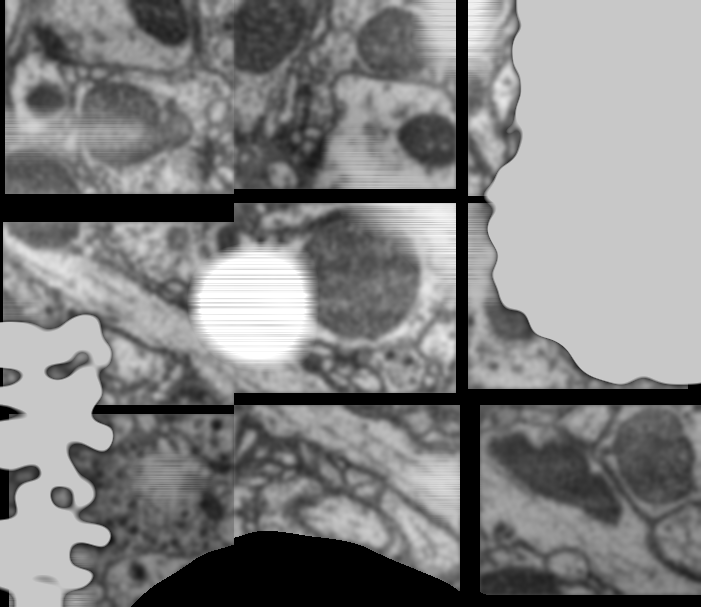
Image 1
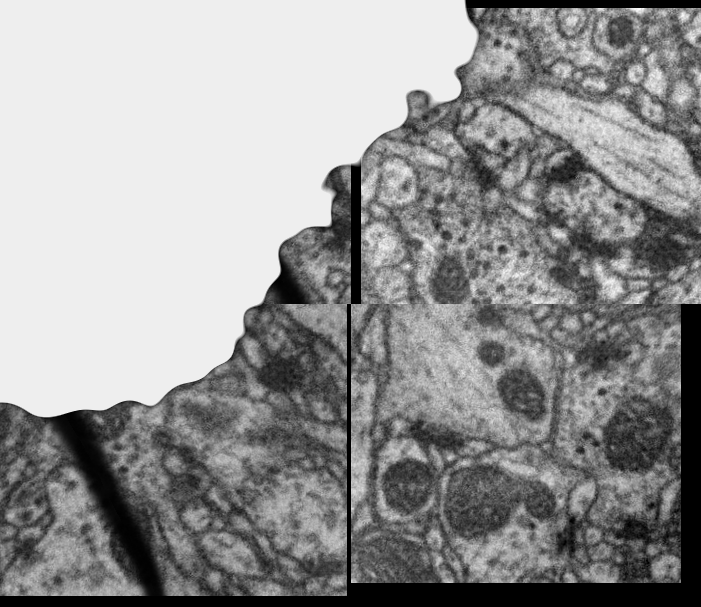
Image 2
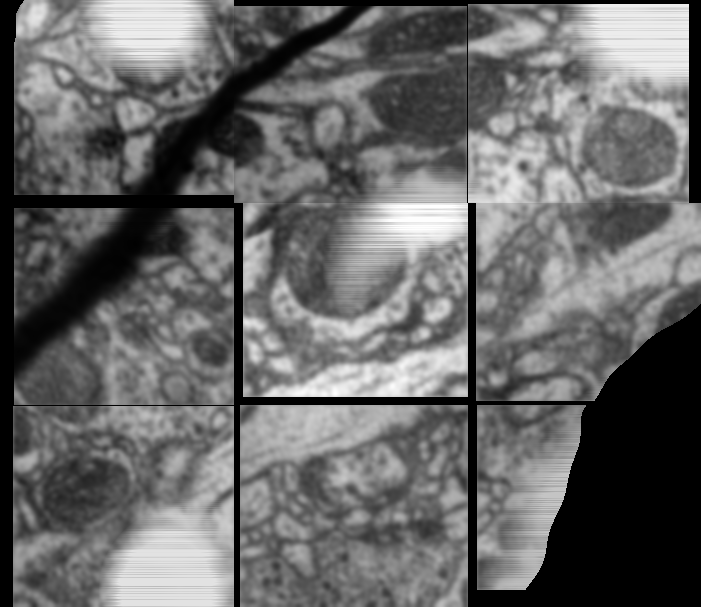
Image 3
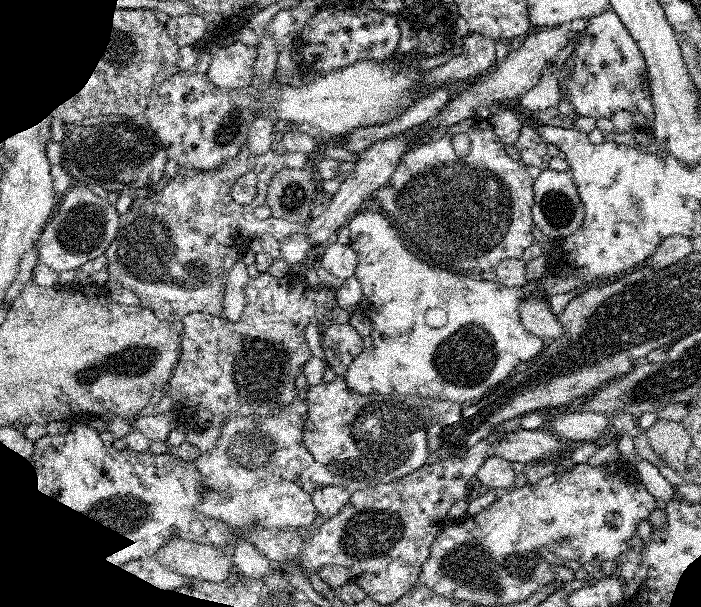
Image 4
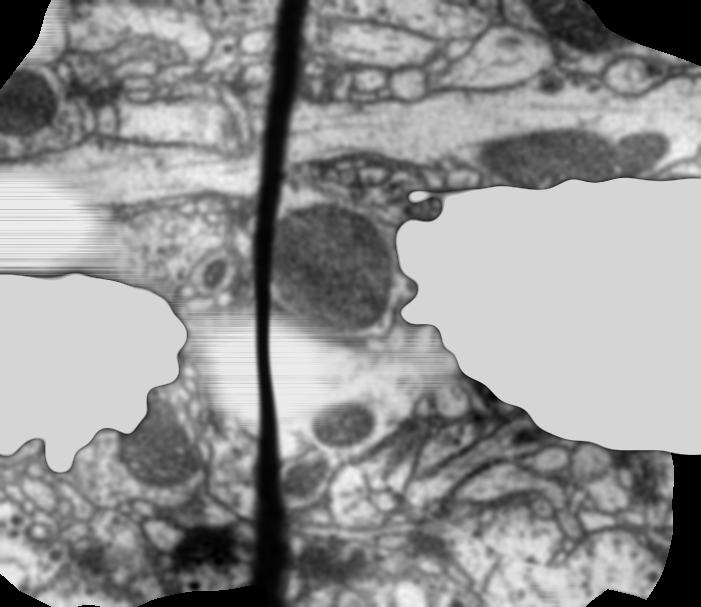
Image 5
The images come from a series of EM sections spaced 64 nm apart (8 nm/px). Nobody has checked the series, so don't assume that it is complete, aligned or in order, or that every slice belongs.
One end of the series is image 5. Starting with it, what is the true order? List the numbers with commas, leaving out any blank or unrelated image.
5, 1, 3, 2, 4

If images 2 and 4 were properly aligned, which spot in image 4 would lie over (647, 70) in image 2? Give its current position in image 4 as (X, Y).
(334, 178)

